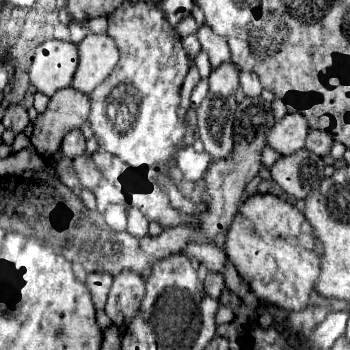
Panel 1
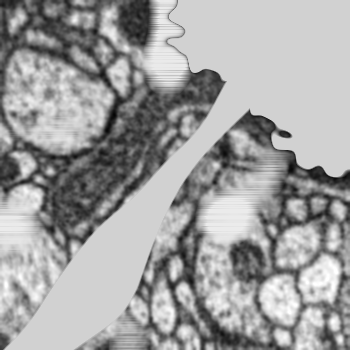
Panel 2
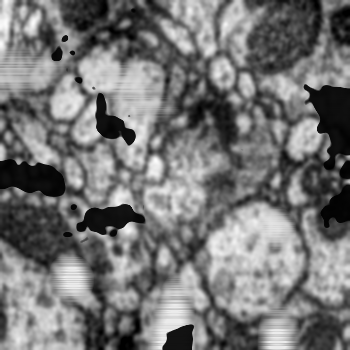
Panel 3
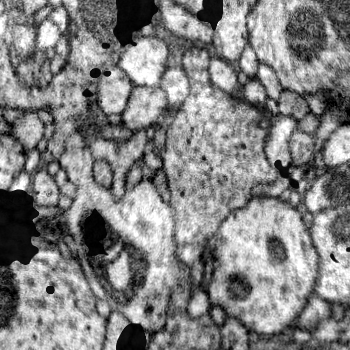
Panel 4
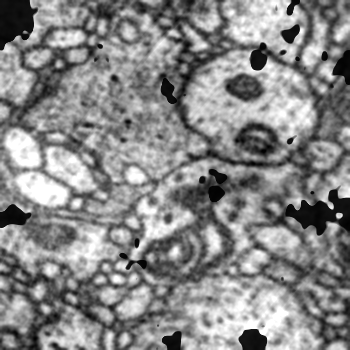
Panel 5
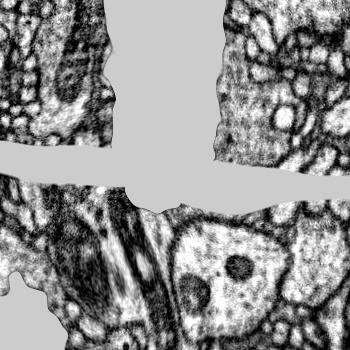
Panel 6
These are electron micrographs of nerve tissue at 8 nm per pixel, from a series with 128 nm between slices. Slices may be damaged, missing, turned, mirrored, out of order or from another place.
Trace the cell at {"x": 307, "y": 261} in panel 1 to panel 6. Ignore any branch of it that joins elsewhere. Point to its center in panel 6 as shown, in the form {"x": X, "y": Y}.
{"x": 224, "y": 275}

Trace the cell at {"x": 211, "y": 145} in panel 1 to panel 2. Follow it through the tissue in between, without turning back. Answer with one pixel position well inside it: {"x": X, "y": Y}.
{"x": 164, "y": 311}

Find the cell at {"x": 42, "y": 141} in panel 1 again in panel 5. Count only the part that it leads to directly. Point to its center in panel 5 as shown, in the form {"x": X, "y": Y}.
{"x": 64, "y": 164}

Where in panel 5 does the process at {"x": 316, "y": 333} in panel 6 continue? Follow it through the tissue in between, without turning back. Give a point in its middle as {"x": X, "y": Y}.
{"x": 349, "y": 13}

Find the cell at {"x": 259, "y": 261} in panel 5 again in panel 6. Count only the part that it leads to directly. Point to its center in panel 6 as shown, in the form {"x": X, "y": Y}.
{"x": 92, "y": 328}

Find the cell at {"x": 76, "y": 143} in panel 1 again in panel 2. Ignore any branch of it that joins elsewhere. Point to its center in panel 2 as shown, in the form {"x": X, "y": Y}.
{"x": 295, "y": 211}

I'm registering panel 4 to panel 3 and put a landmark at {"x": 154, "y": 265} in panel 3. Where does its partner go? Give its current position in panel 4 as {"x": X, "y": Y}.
{"x": 173, "y": 270}

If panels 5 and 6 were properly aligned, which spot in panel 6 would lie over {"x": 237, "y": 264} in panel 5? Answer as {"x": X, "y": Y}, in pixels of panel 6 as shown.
{"x": 82, "y": 322}

